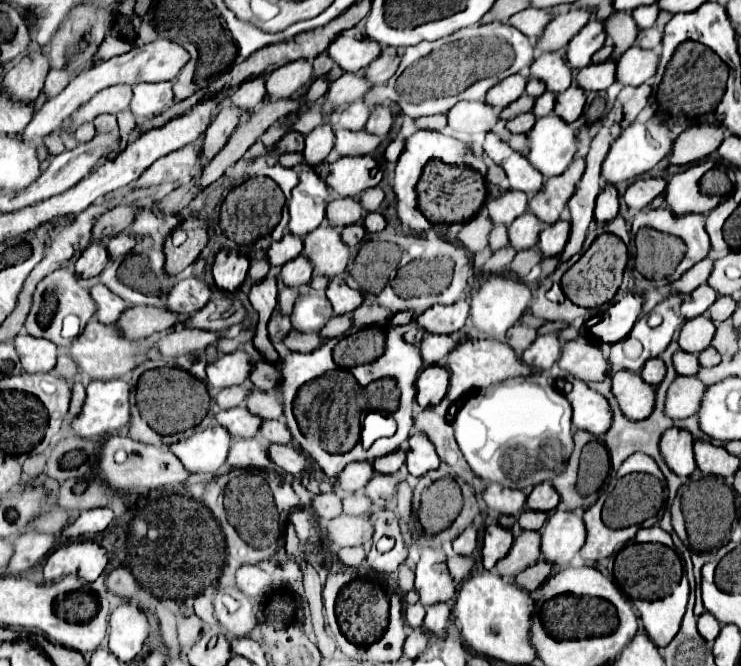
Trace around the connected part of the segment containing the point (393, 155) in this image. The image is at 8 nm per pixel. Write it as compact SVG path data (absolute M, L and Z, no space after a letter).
M394 139L388 147L386 147L386 151L384 151L384 157L386 157L386 161L396 161L398 159L398 155L402 153L402 149L404 149L404 143L402 141L398 141L398 139Z

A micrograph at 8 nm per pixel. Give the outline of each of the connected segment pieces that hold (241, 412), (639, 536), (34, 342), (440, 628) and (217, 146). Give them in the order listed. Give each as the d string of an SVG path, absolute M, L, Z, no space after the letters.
M244 405L240 407L232 407L228 411L218 411L216 413L216 421L234 437L234 439L242 439L242 437L254 437L260 429L262 419L248 413L248 409Z
M658 525L648 527L648 529L642 527L642 529L636 533L634 541L638 541L638 543L662 543L662 545L672 545L672 537L670 537L664 529L660 529Z
M20 333L14 339L16 351L20 355L22 367L28 373L44 373L44 371L52 371L56 365L56 345L52 345L52 341L44 341L44 339L36 339L28 333Z
M436 603L426 609L426 619L422 629L428 631L430 635L442 637L446 633L446 625L450 621L450 607L446 603Z
M224 103L220 113L214 117L214 121L208 125L204 131L204 141L202 141L202 153L200 153L200 165L206 165L212 161L228 143L232 131L236 129L240 121L240 109Z

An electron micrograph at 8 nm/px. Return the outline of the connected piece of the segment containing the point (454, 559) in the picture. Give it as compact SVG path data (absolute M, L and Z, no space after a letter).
M452 555L452 557L448 559L448 569L450 569L450 575L452 575L454 583L462 583L462 581L464 581L464 579L470 575L472 567L474 567L472 557Z

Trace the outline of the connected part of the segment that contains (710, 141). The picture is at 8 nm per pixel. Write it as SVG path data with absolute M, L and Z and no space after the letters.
M692 125L676 137L666 161L668 165L676 167L702 161L720 147L722 139L724 129L720 129L718 125Z

